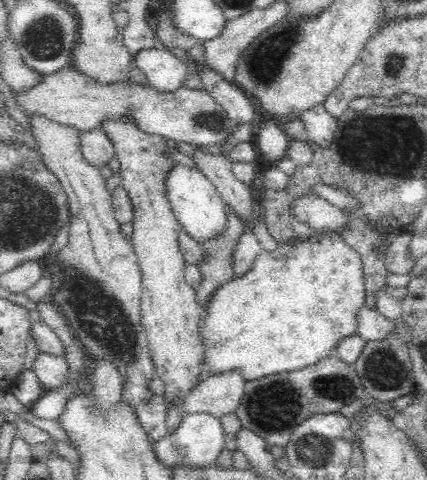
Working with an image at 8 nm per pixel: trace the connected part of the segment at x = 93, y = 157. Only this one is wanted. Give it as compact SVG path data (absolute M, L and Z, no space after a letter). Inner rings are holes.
M99 129L79 131L82 157L86 163L100 169L115 158L115 151L110 138Z

